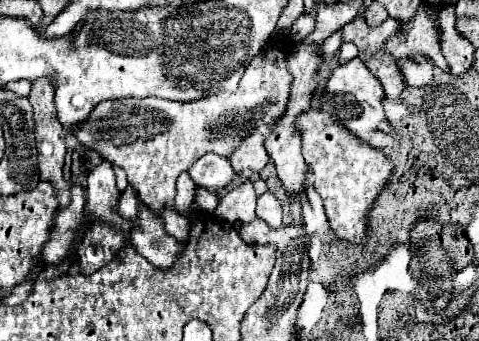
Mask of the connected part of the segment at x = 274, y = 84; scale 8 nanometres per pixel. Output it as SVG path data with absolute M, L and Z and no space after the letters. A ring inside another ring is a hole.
M279 37L267 43L245 69L239 87L231 93L221 91L189 103L165 101L159 97L103 101L93 109L89 121L77 129L75 137L85 149L97 151L107 161L123 167L129 183L139 191L141 201L165 221L165 231L179 243L185 243L187 217L179 215L175 209L177 177L189 171L205 153L229 157L255 129L255 121L275 125L285 115L293 81L287 69L289 53L289 39Z

